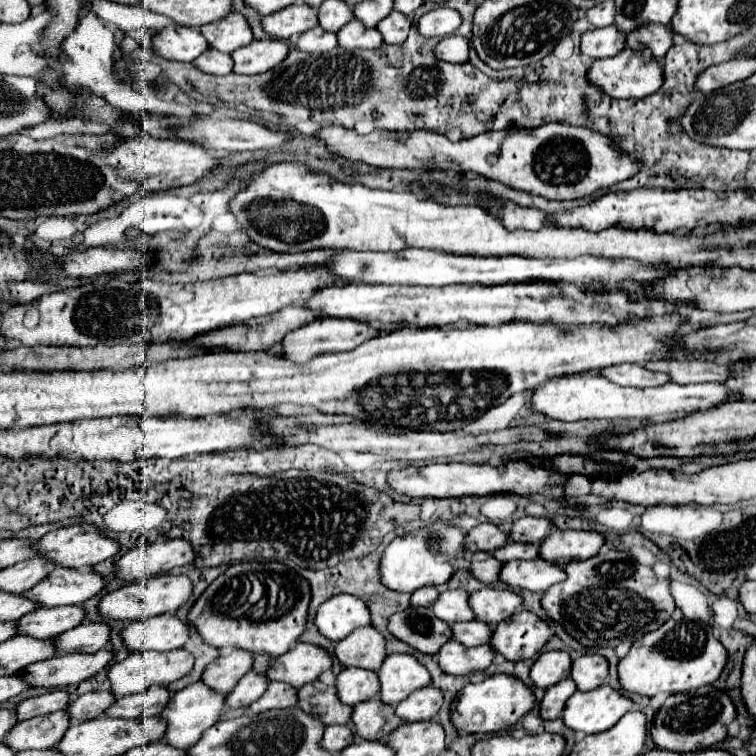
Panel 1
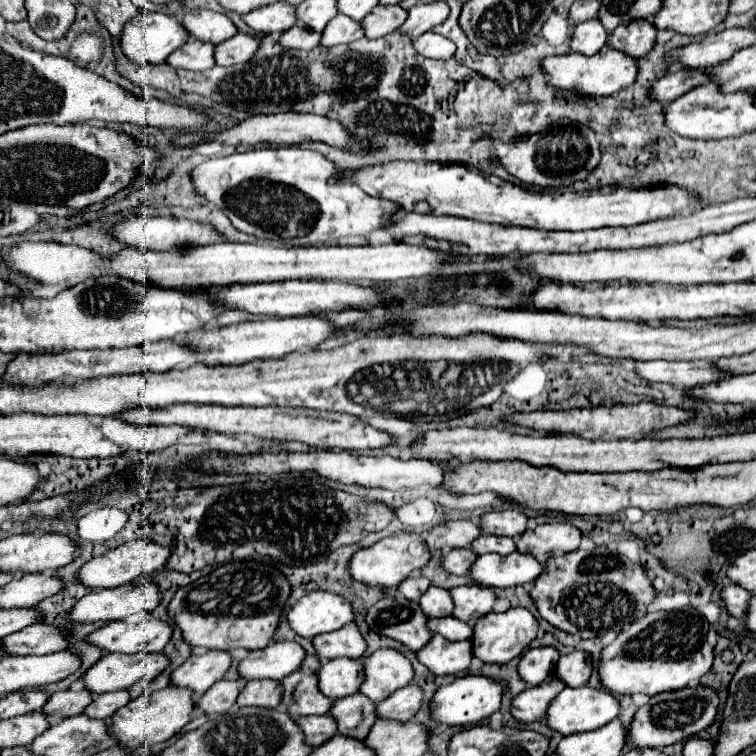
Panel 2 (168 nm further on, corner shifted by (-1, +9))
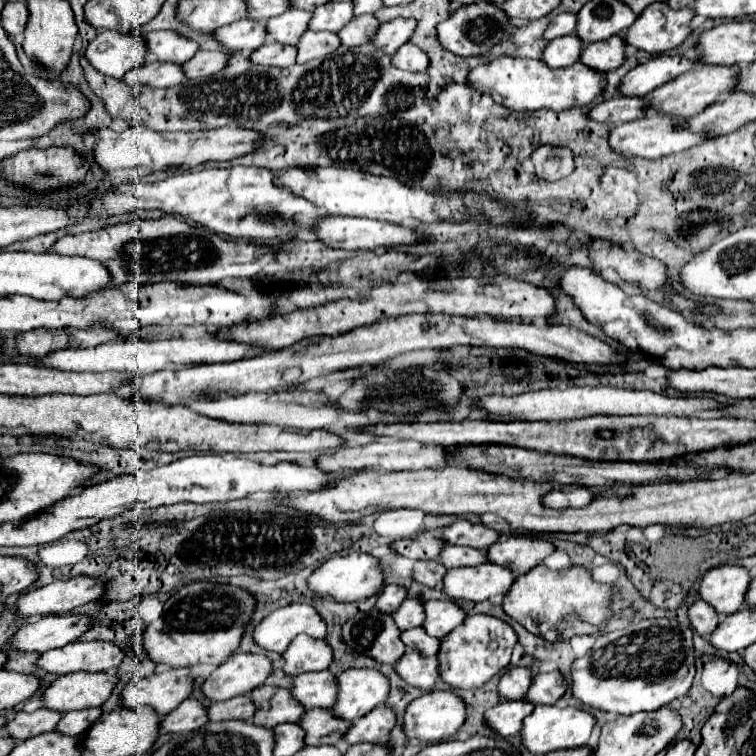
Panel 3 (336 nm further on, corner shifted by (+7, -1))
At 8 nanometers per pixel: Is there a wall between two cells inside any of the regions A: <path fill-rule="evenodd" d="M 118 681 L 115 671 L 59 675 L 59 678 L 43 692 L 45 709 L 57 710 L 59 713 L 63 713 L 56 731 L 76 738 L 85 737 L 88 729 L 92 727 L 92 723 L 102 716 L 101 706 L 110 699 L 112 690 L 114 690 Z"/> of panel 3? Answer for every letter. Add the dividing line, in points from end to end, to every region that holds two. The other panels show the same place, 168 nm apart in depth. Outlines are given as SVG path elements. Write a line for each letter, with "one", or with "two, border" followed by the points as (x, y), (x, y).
A: two, border (100, 707), (71, 709), (63, 713)

